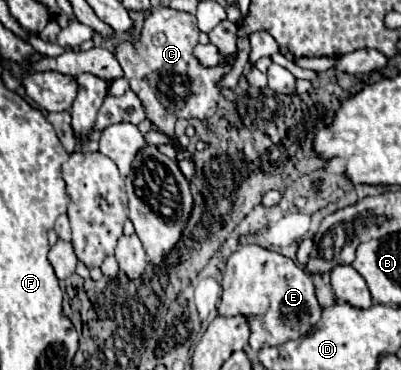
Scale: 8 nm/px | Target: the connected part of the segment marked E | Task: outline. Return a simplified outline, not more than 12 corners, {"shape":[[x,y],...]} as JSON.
{"shape":[[285,255],[227,257],[219,315],[249,315],[249,345],[321,319],[311,277]]}

